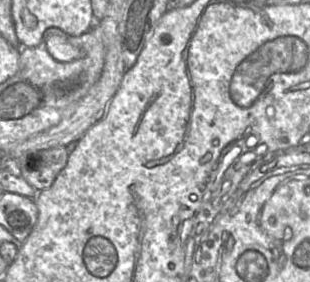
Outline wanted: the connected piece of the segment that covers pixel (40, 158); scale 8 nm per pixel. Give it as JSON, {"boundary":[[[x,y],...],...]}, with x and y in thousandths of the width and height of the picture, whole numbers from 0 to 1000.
{"boundary":[[[239,511],[81,543],[58,564],[74,631],[119,681],[155,670],[213,589]]]}

